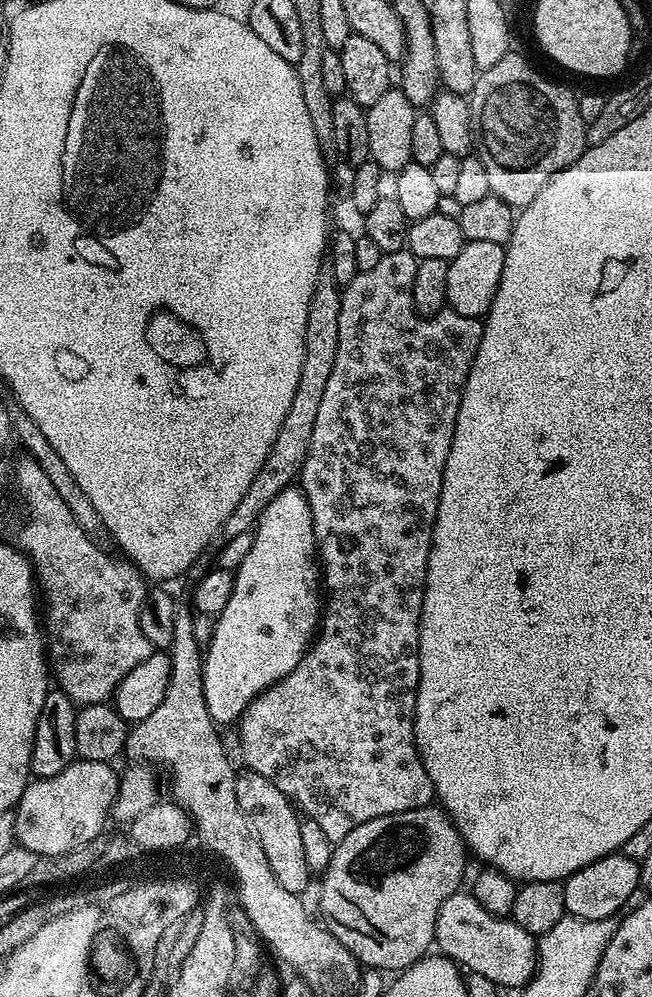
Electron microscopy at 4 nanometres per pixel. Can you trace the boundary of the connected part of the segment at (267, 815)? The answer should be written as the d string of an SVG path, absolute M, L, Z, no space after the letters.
M260 770L237 771L234 794L238 798L242 814L248 819L252 832L266 854L266 862L270 862L270 870L274 870L274 878L278 878L278 882L282 882L286 890L304 894L308 888L310 873L306 866L306 853L302 850L301 819L289 796L278 790L271 776L264 775Z

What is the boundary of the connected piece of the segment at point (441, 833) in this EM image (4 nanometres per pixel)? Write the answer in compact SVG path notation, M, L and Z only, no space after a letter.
M429 806L426 808L415 808L406 810L398 814L386 814L374 818L370 822L362 822L362 826L354 826L346 838L335 841L330 862L325 866L320 880L320 912L323 923L328 932L346 946L346 950L360 961L361 965L368 970L383 970L385 973L399 974L412 964L417 964L419 960L429 955L436 938L436 919L438 910L446 898L450 898L455 892L461 891L464 880L464 856L466 857L466 845L460 837L460 831L454 826L454 822L448 817L447 812L439 806Z

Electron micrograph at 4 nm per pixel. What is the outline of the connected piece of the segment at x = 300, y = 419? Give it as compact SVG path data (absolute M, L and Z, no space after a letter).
M321 271L318 282L314 286L314 294L310 298L310 314L306 314L306 338L304 339L304 357L302 358L302 374L298 374L298 390L294 390L294 398L290 401L290 410L286 410L286 418L282 421L282 430L278 430L278 438L274 438L274 446L270 446L270 454L266 454L266 462L262 462L262 470L254 474L254 482L250 482L246 494L239 500L238 506L226 518L220 536L224 540L234 538L237 534L249 534L260 521L262 510L282 494L282 490L293 487L297 483L302 466L306 462L306 454L310 450L310 434L314 434L314 422L318 419L318 409L322 403L322 394L326 390L326 382L334 370L334 358L338 358L338 314L340 313L340 293L331 271Z

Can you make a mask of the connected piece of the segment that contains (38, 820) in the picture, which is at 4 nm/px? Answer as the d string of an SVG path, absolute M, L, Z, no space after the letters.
M79 758L72 761L62 774L54 774L50 778L36 778L24 788L20 803L14 809L16 818L16 844L33 852L36 857L42 855L66 854L83 844L90 842L95 836L105 831L104 823L109 823L112 803L120 785L117 769L112 769L109 762L90 762Z

